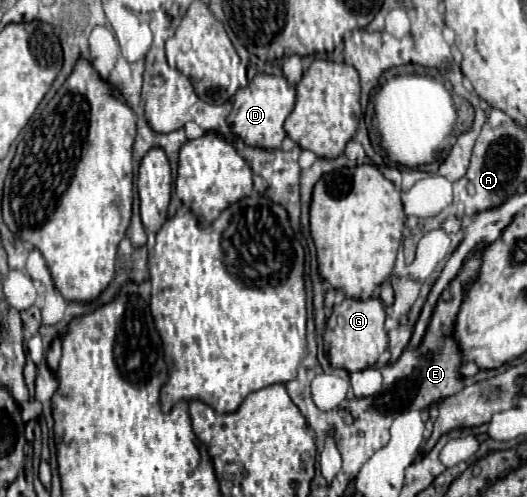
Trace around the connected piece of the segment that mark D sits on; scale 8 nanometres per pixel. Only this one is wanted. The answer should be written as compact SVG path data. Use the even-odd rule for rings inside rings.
M257 74L245 88L237 90L233 100L233 110L227 116L231 130L253 148L279 148L287 136L283 130L285 118L295 106L295 86L289 84L283 76Z

